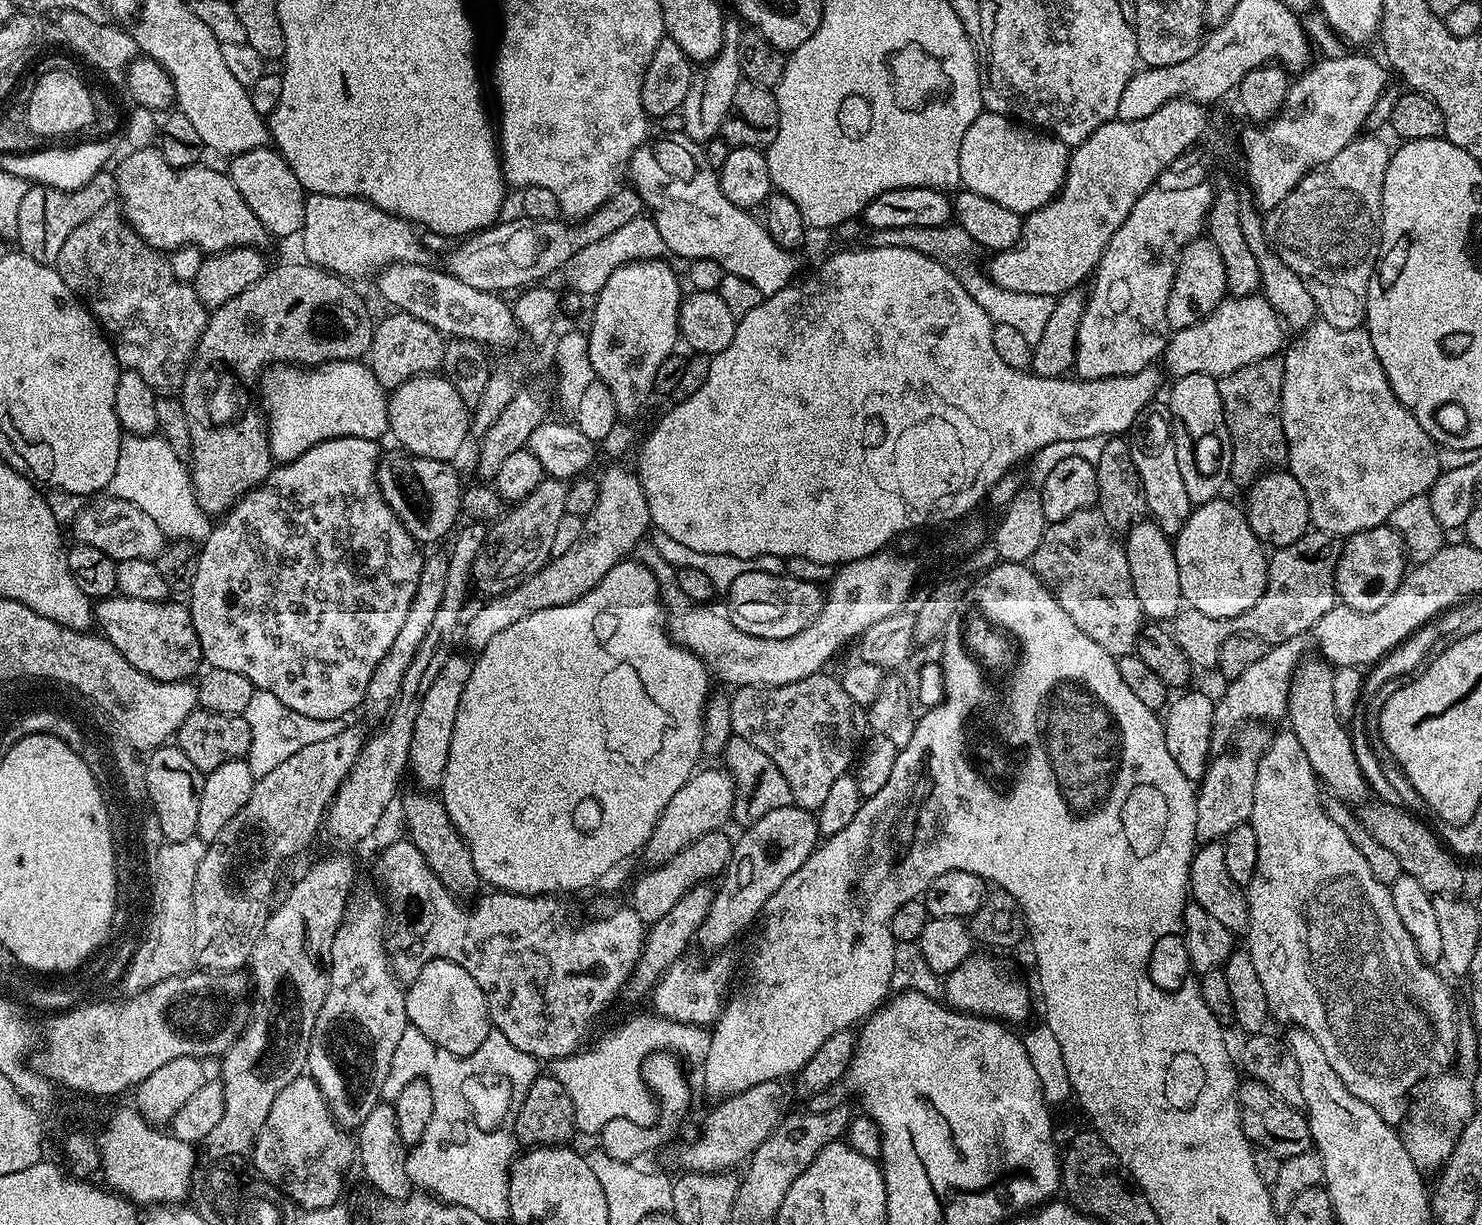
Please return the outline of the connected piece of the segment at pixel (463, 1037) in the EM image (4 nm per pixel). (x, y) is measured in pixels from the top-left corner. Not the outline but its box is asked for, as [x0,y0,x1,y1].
[404,960,490,1056]

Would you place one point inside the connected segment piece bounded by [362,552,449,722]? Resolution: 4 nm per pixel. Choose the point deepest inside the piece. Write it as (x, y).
(382, 693)

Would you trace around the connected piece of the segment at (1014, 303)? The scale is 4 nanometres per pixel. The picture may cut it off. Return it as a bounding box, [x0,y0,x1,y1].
[867,226,1056,344]

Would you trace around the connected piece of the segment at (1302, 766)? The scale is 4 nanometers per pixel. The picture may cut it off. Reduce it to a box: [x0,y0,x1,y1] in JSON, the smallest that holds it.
[1246,730,1456,1101]

